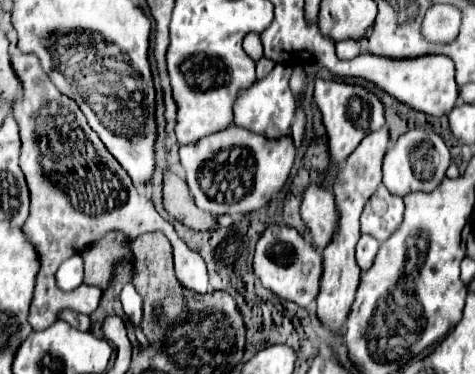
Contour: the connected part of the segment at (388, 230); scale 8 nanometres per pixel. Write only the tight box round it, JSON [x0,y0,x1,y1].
[360,186,404,242]

